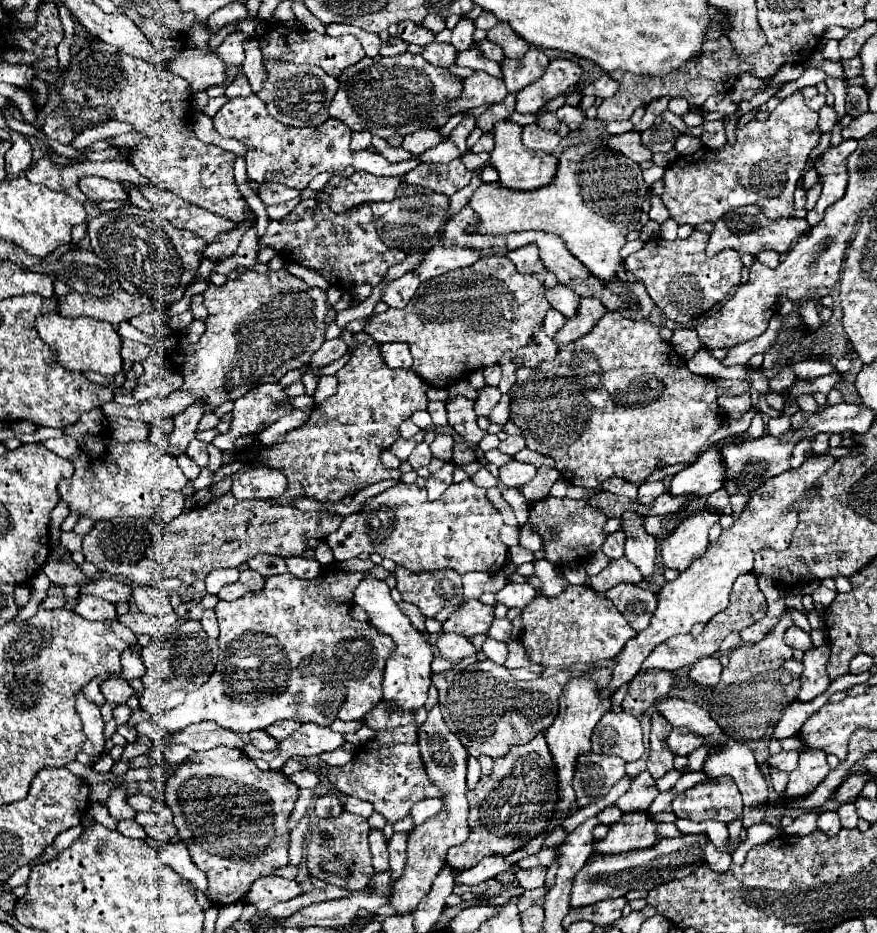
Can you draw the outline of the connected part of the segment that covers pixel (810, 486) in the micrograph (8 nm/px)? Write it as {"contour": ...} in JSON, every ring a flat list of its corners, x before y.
{"contour":[[811,455,801,463,801,467,789,469,779,477,771,477,771,481,765,481,751,495,741,519,735,521,731,529,723,531,717,543,709,545,705,555,695,559,675,581,669,581,661,587,661,591,657,593,659,605,651,617,649,627,637,633,637,637,633,637,631,641,627,641,623,651,617,655,617,667,613,669,613,679,609,687,603,691,603,695,611,695,623,683,631,681,641,669,641,663,659,643,667,641,673,635,689,633,689,629,695,623,707,623,713,615,727,609,735,579,743,573,751,573,753,557,757,551,761,549,783,551,789,547,791,533,797,527,797,515,799,515,799,511,793,509,793,503,797,503,803,497,811,499,811,493,815,493,817,479,823,473,827,473,827,469,831,469,835,461,837,459,833,455]]}

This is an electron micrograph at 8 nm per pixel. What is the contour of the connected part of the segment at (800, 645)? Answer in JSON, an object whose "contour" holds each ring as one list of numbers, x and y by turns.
{"contour":[[791,625,787,631,785,631,785,643,793,649,801,649,801,651,807,651,811,649,811,637,807,631,799,629,797,625]]}

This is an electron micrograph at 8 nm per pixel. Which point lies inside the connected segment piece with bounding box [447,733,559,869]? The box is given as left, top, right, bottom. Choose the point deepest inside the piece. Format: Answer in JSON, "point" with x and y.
{"point":[519,797]}

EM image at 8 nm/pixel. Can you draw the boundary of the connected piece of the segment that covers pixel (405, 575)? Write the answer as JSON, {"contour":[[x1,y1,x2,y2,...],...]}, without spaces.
{"contour":[[397,567,395,577,403,601,417,605,425,617,435,617,443,607,461,603,461,575,453,569,413,573]]}

